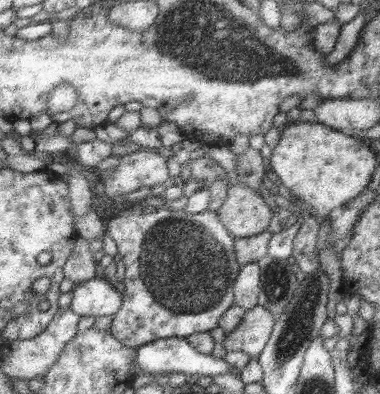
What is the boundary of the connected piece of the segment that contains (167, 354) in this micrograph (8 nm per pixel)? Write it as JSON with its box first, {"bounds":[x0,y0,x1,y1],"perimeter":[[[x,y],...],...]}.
{"bounds":[137,337,233,376],"perimeter":[[[167,337],[138,348],[137,361],[149,374],[182,373],[193,376],[227,375],[233,367],[227,359],[201,353],[186,337]]]}

